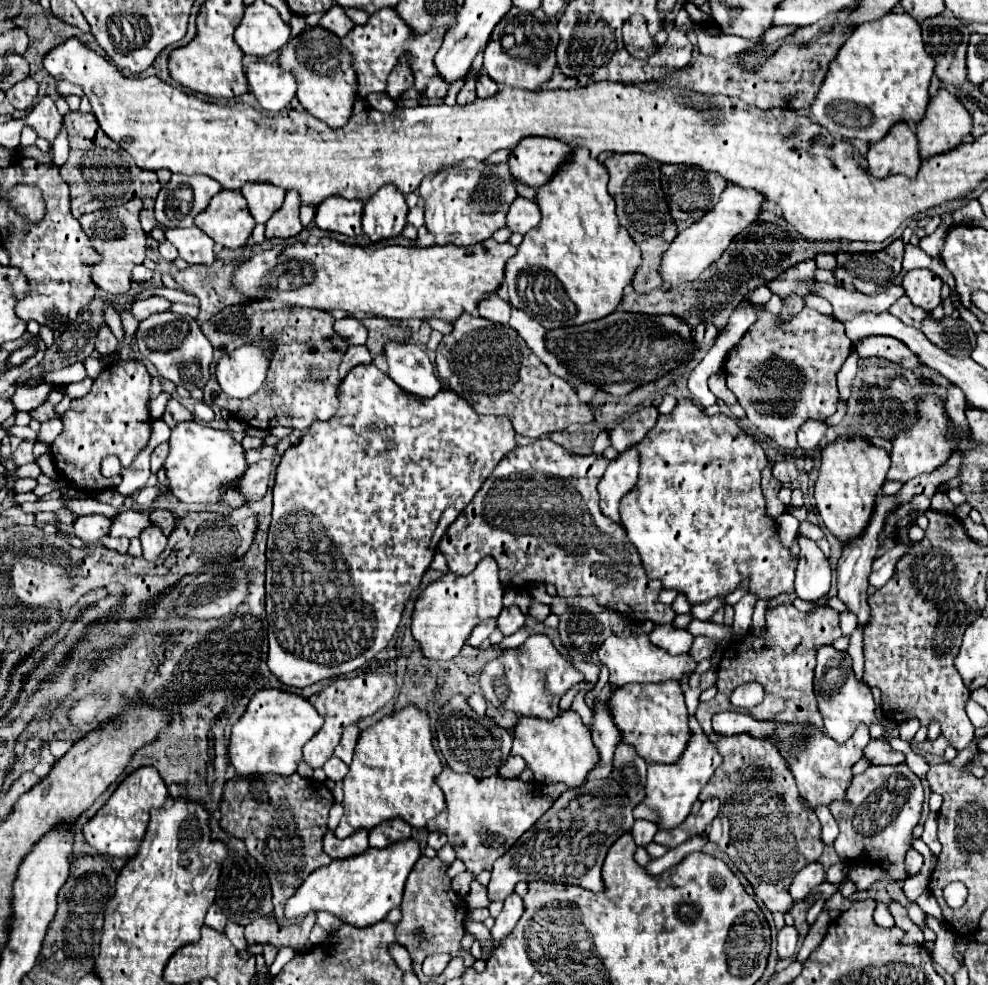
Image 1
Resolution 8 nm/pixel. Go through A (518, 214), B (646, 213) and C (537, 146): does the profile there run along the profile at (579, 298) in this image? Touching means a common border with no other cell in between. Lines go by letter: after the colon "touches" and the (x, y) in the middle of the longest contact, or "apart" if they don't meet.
A: touches (540, 217)
B: touches (619, 220)
C: touches (558, 169)

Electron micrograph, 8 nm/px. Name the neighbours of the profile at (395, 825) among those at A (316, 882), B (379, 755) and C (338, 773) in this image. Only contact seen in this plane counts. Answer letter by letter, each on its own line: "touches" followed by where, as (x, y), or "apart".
A: touches (390, 845)
B: touches (392, 819)
C: apart

